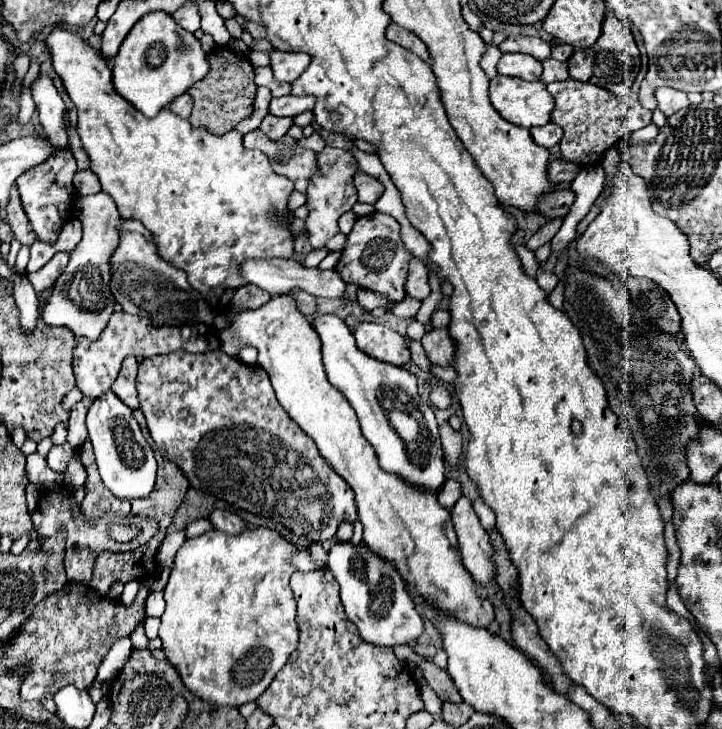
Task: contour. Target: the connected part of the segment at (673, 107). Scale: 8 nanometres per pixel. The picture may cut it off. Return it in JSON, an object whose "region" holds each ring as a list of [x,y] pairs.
{"region":[[[658,88],[656,100],[658,100],[658,108],[666,116],[672,116],[676,110],[690,106],[686,92],[680,92],[680,90],[674,90],[674,88]]]}

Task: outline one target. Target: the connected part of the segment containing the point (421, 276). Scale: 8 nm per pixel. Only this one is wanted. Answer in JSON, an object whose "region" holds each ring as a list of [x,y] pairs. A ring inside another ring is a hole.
{"region":[[[414,258],[410,260],[410,268],[408,268],[408,278],[406,278],[406,294],[416,298],[416,300],[424,300],[430,294],[430,286],[428,286],[428,268],[426,264],[422,264],[422,260]]]}

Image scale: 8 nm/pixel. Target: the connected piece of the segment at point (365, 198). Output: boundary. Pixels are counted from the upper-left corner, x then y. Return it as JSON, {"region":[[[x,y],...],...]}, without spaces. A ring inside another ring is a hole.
{"region":[[[356,172],[354,176],[354,184],[358,190],[358,202],[366,202],[366,204],[376,204],[376,200],[382,196],[384,186],[378,182],[378,178],[368,176],[364,172]]]}

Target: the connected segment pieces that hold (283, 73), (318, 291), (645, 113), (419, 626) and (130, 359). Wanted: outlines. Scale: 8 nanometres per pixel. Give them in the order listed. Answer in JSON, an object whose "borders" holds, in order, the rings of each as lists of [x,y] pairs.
{"borders":[[[[272,50],[270,52],[270,66],[274,72],[274,78],[280,82],[294,82],[310,64],[310,56],[306,54],[290,54]]],[[[258,258],[258,260],[248,260],[242,264],[242,276],[250,282],[256,284],[258,288],[274,294],[280,294],[282,290],[292,290],[300,288],[316,298],[340,298],[346,290],[344,280],[338,276],[336,270],[320,270],[320,268],[306,268],[296,260],[284,260],[284,258]]],[[[568,78],[562,82],[548,84],[546,90],[556,100],[552,122],[564,130],[564,138],[560,140],[562,158],[572,160],[580,166],[598,164],[602,160],[600,156],[614,142],[618,142],[622,136],[632,134],[634,130],[640,130],[652,122],[652,112],[642,108],[638,100],[614,96],[612,92],[606,92],[604,88],[598,88],[588,82]]],[[[332,544],[328,552],[328,570],[340,584],[340,598],[348,618],[356,624],[360,636],[366,642],[386,646],[408,644],[410,640],[416,640],[422,634],[424,622],[414,606],[406,582],[400,580],[398,572],[394,572],[394,568],[388,562],[382,562],[364,544]]],[[[126,356],[122,360],[122,368],[120,374],[116,378],[116,382],[112,384],[112,392],[132,410],[138,408],[138,392],[134,388],[134,376],[138,370],[138,362],[134,356]]]]}

